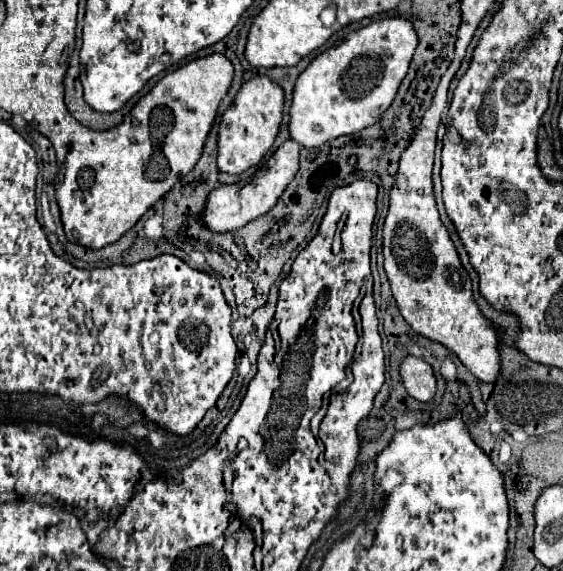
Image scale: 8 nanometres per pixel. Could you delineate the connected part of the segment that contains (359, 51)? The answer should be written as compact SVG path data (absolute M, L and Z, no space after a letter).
M383 18L353 32L349 40L321 52L301 72L293 88L291 138L305 148L319 148L333 138L355 134L375 124L391 106L417 44L413 22L407 18Z

